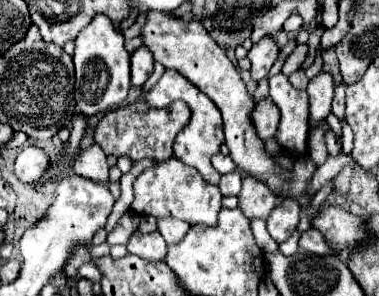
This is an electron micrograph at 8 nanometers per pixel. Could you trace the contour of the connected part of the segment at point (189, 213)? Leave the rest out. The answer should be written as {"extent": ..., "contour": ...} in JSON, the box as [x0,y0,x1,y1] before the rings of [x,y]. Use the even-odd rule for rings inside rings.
{"extent":[131,158,221,226],"contour":[[[169,158],[165,162],[159,162],[153,168],[147,168],[143,174],[137,176],[133,182],[135,198],[131,202],[131,210],[139,216],[153,216],[153,218],[179,218],[189,224],[207,224],[215,226],[217,216],[221,210],[221,190],[217,186],[211,186],[203,180],[203,176],[191,168],[183,166],[177,158]]]}

